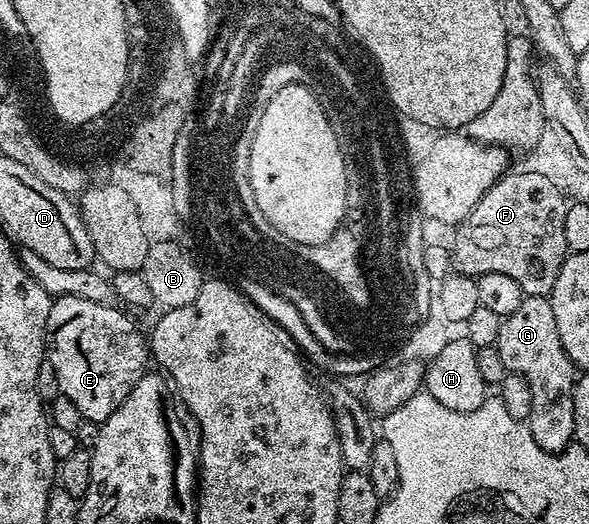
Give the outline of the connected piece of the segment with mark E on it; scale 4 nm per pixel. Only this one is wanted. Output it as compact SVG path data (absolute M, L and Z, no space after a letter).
M61 296L54 299L49 308L45 358L53 364L53 372L57 372L59 393L77 404L77 412L81 412L83 418L100 424L123 403L148 369L149 346L144 331L142 334L123 313L120 308L105 308L105 304L81 300L81 296Z

